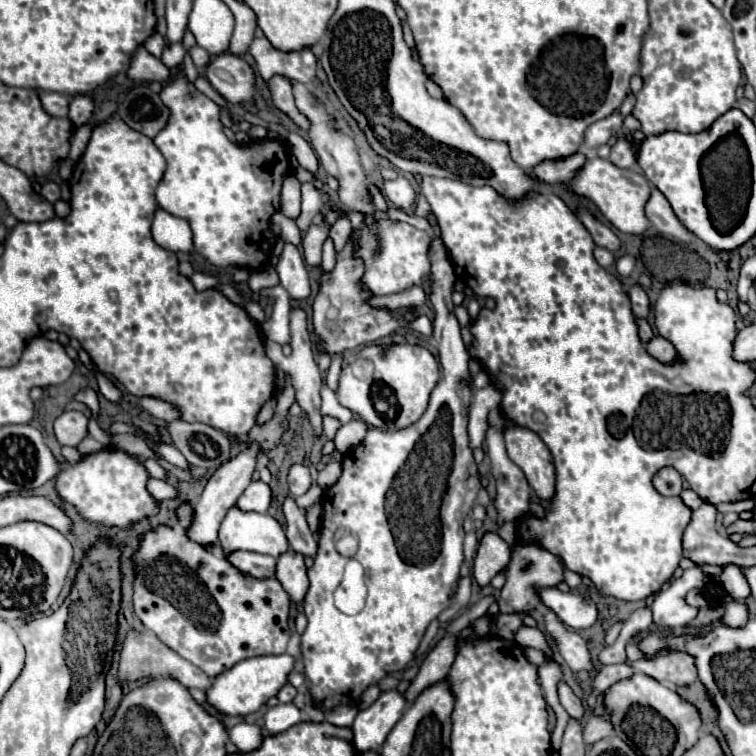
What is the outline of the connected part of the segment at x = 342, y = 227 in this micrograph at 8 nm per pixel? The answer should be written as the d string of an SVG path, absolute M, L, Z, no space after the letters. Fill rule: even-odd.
M347 216L338 219L332 224L329 236L333 240L336 253L339 253L343 249L352 229L352 224Z

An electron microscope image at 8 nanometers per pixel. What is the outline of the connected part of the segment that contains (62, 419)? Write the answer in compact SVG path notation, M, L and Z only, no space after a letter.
M64 411L54 421L54 433L60 445L76 447L88 435L88 417L80 411Z

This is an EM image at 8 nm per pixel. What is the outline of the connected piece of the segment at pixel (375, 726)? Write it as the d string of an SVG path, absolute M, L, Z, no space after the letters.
M384 691L374 705L358 711L350 727L354 733L354 749L358 753L366 753L372 749L380 751L388 733L404 715L404 709L406 709L404 695L396 691Z

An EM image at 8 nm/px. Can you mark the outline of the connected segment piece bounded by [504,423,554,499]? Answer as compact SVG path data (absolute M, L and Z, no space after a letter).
M510 423L504 429L504 441L508 445L508 457L524 471L536 495L550 499L554 495L554 463L542 439L534 431Z

